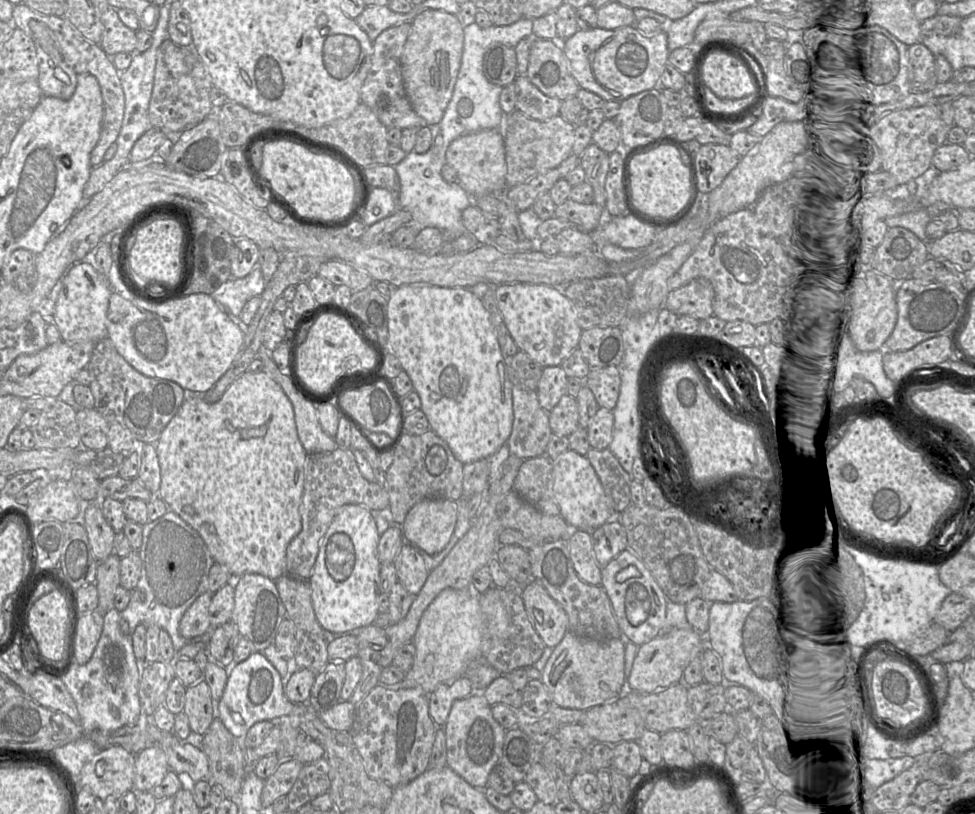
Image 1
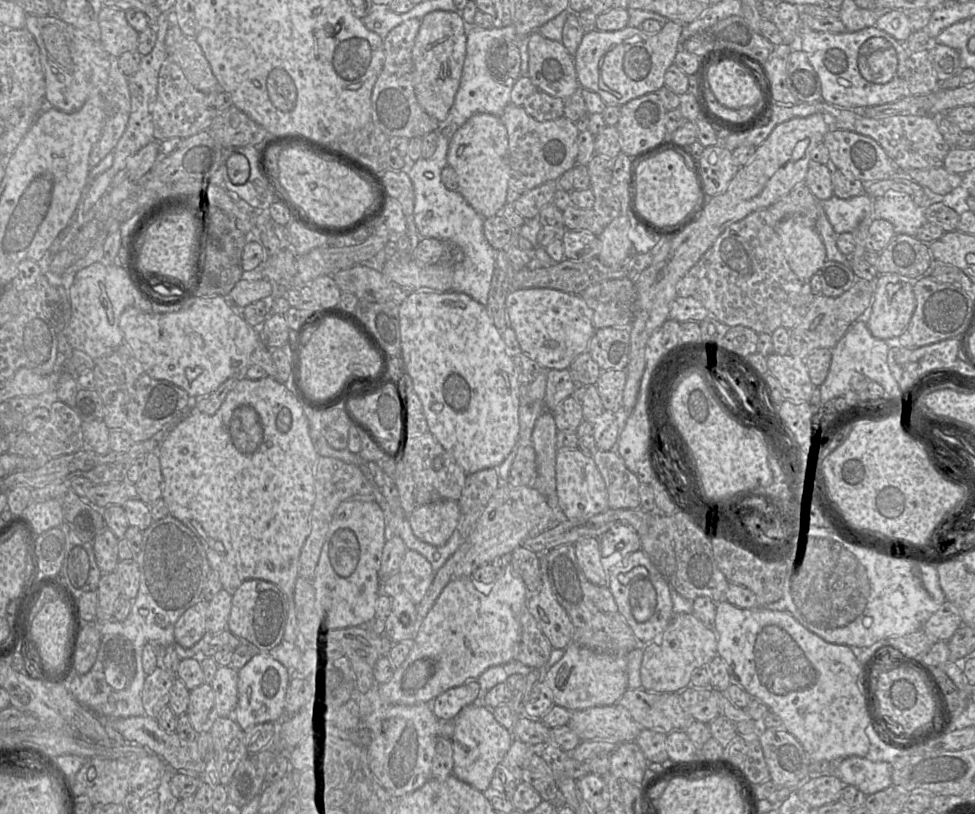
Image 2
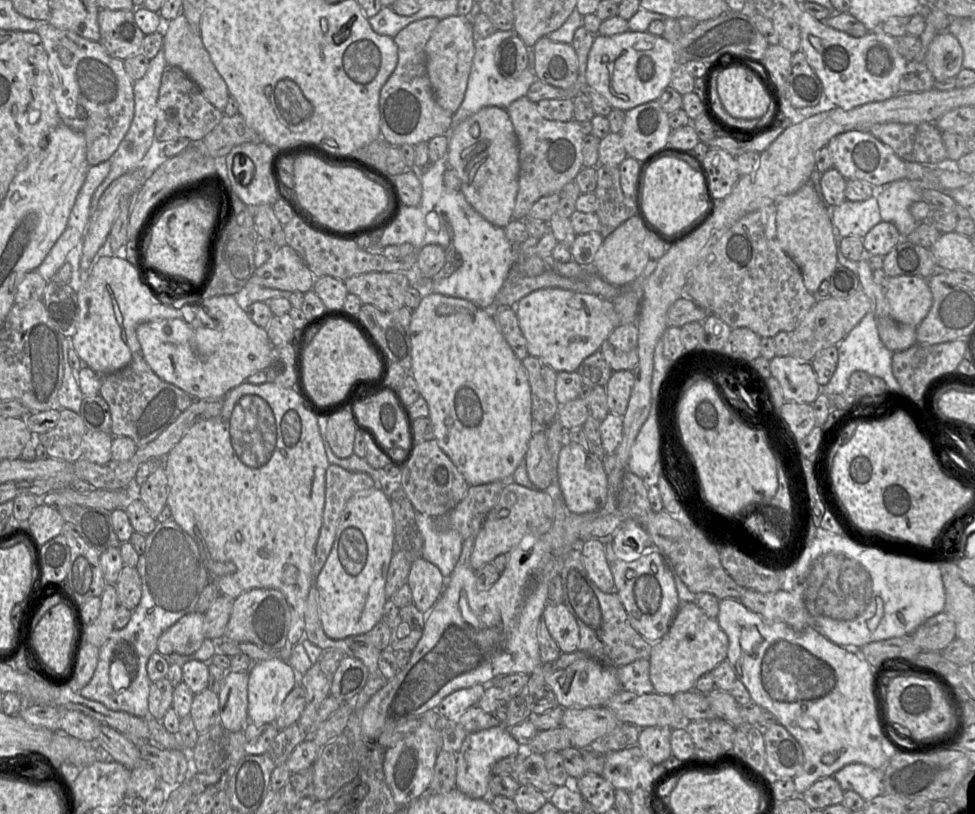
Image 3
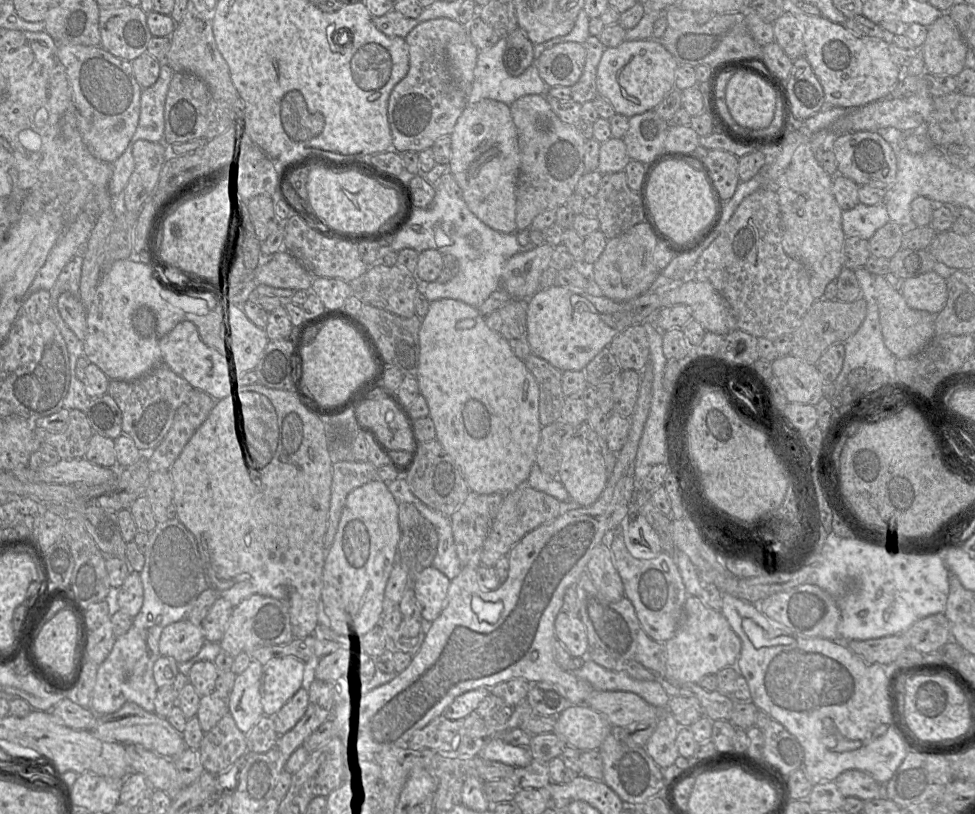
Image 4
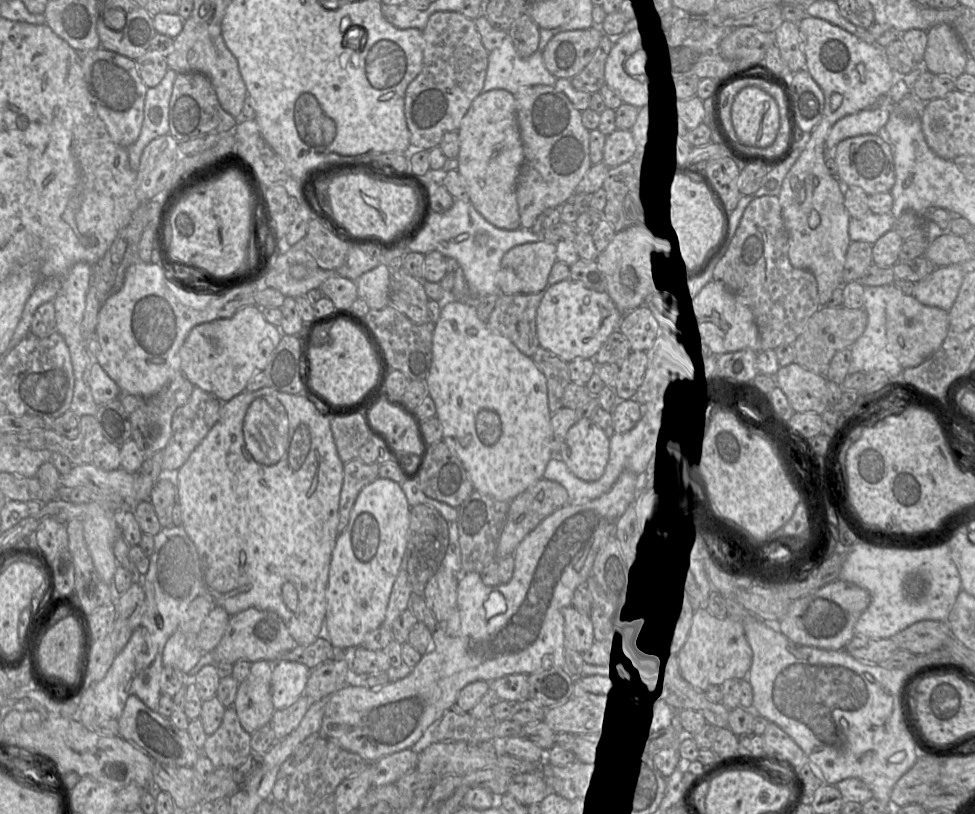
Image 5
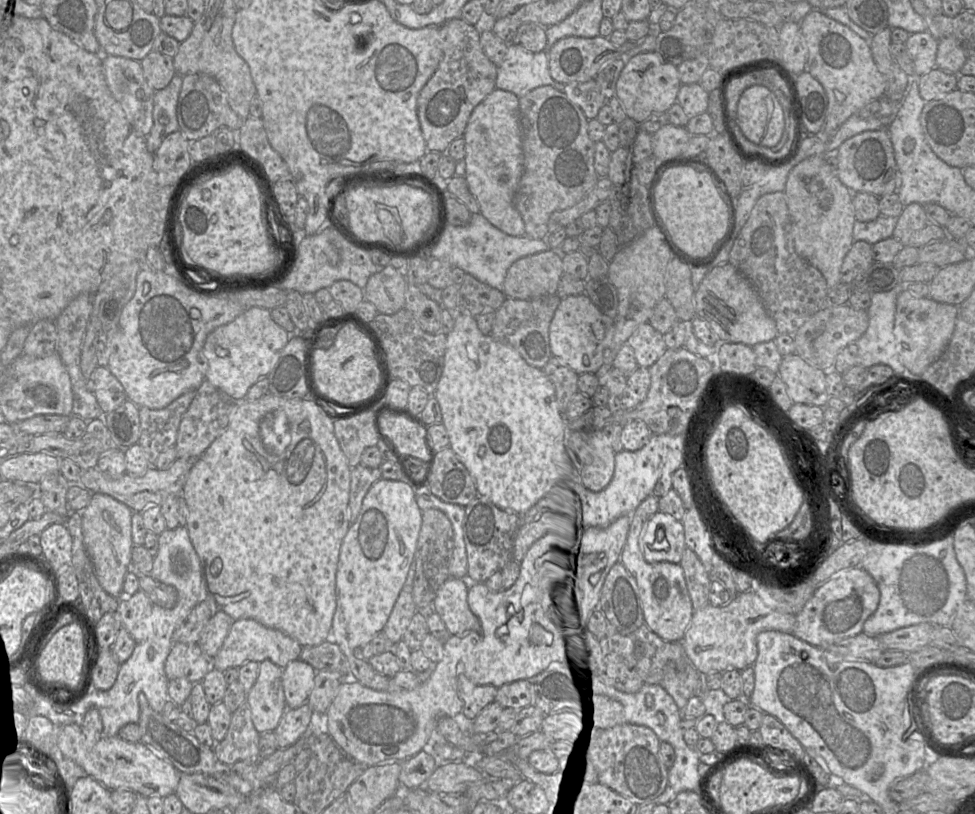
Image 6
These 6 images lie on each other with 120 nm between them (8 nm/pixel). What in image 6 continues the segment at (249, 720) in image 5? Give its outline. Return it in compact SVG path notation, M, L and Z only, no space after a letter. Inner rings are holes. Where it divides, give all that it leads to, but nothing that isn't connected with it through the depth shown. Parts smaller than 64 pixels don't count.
M270 660L260 664L256 683L247 693L252 721L259 733L274 731L288 709L282 686L283 669Z

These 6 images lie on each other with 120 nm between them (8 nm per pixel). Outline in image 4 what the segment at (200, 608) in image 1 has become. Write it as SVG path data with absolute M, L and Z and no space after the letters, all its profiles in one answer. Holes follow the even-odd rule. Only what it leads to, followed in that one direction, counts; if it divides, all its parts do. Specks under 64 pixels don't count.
M182 619L162 630L159 639L160 656L172 658L177 663L187 662L199 653L205 642L201 625Z

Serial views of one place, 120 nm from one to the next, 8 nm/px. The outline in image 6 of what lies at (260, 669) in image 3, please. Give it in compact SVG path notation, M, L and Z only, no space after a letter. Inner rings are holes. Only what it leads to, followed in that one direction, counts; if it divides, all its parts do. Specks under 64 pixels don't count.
M299 659L283 668L282 686L287 708L298 708L307 702L314 687L315 675L315 669Z

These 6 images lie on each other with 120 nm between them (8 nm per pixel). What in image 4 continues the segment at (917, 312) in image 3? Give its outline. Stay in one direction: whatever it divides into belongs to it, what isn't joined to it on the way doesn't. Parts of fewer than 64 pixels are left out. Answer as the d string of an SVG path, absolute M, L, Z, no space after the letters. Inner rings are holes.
M937 271L905 279L900 292L911 308L933 315L943 310L948 299L946 279Z

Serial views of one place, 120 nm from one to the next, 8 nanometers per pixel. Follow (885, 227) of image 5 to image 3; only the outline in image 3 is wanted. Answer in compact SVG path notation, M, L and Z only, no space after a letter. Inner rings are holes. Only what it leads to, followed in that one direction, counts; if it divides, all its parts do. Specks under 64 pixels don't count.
M876 196L864 201L845 200L840 205L829 207L833 226L839 238L865 235L879 222L879 205Z

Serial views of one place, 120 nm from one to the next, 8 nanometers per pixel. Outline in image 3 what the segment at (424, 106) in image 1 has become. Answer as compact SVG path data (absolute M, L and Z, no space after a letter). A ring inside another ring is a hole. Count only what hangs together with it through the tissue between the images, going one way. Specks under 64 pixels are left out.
M453 15L440 19L426 44L428 77L438 104L454 114L461 105L467 88L476 40L471 20Z

